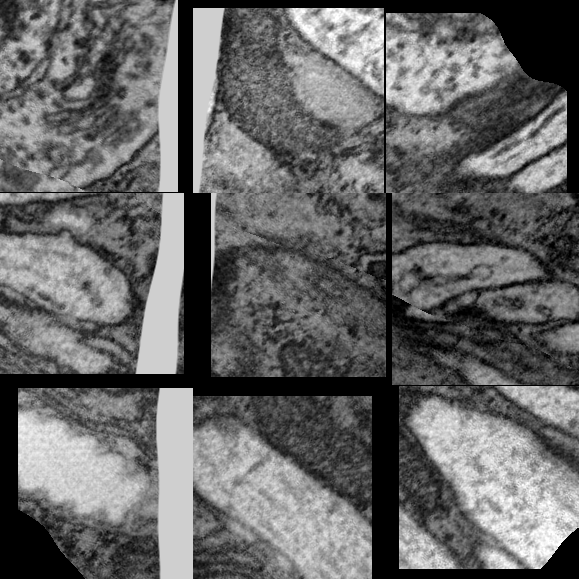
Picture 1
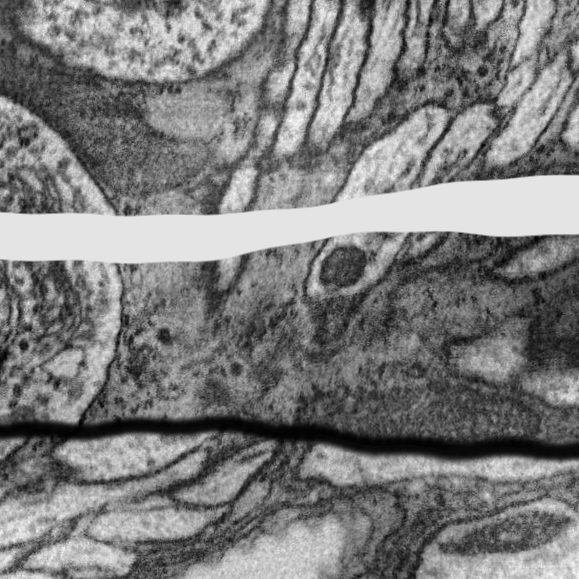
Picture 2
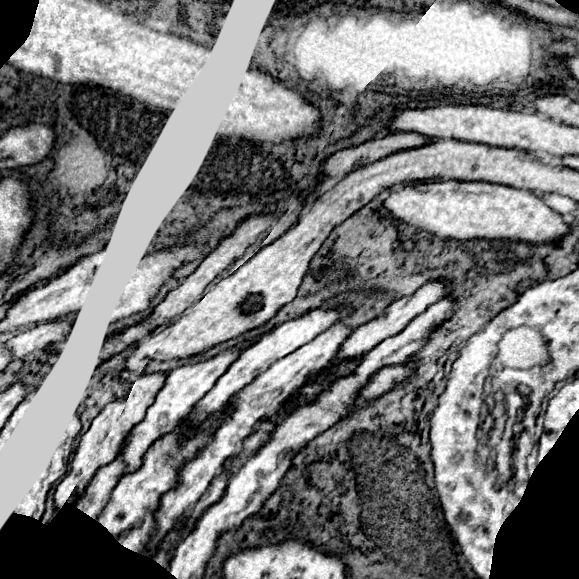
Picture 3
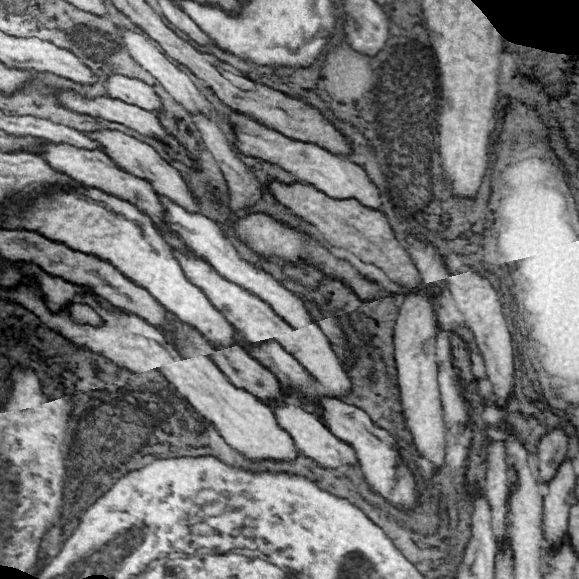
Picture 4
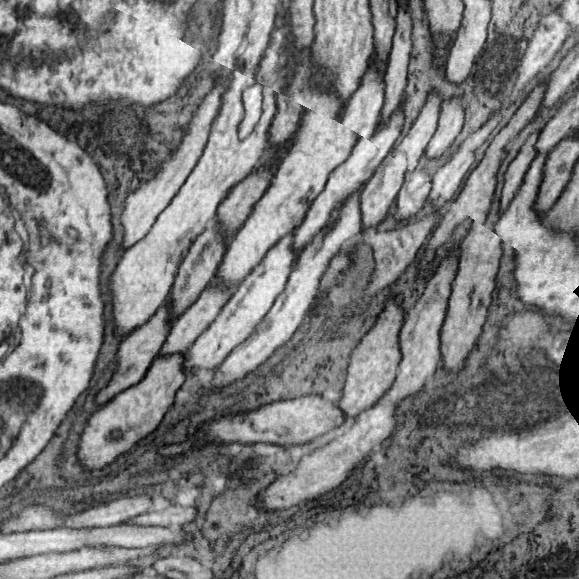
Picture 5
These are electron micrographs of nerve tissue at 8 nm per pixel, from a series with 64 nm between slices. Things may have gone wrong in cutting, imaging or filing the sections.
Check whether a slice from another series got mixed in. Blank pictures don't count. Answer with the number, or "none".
none

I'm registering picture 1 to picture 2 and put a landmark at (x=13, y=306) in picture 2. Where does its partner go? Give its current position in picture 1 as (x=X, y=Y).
(x=41, y=72)

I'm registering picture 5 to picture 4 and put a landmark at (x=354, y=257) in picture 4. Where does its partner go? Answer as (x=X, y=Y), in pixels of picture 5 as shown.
(x=346, y=366)

